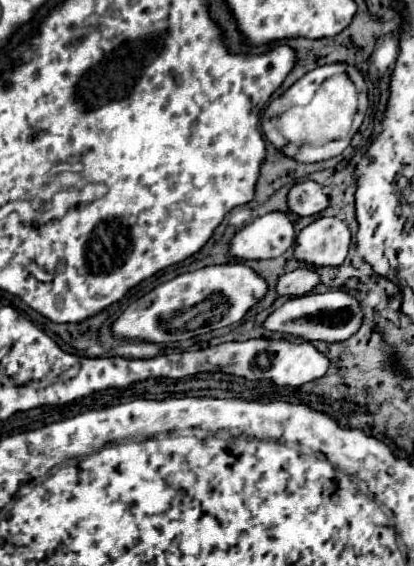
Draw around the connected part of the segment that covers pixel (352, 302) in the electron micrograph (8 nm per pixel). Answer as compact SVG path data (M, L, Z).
M333 289L327 293L309 293L303 297L289 299L281 309L273 311L267 317L265 327L271 331L303 337L307 341L335 343L335 341L345 341L353 337L359 331L363 317L365 315L363 315L361 303L351 293L347 293L345 289Z

